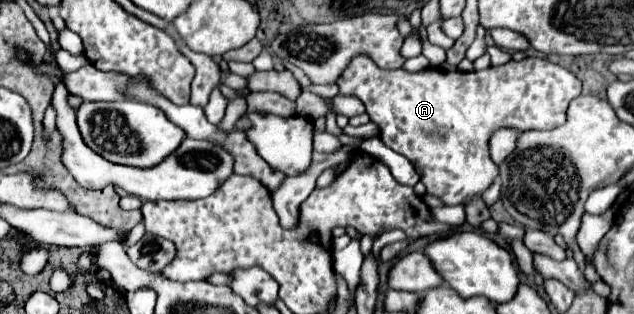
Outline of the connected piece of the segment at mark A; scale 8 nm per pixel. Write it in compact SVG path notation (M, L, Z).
M361 53L349 61L347 69L337 79L337 87L339 95L355 95L365 105L367 115L381 129L381 141L389 149L405 155L421 175L421 183L427 187L427 193L441 197L445 205L459 205L481 195L499 175L497 165L489 157L489 139L497 129L511 127L519 133L531 129L555 129L565 123L569 103L581 95L581 81L571 71L535 57L469 73L439 71L435 67L411 73L405 69L381 69L369 55Z

